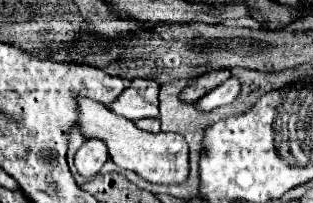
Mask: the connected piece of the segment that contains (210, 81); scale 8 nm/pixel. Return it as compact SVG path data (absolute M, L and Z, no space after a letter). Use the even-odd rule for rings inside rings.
M211 71L211 73L205 73L203 77L199 77L189 89L185 89L183 91L183 97L191 97L189 101L195 101L197 97L203 97L203 95L207 95L213 87L219 87L225 79L229 79L231 77L231 73L229 71Z

